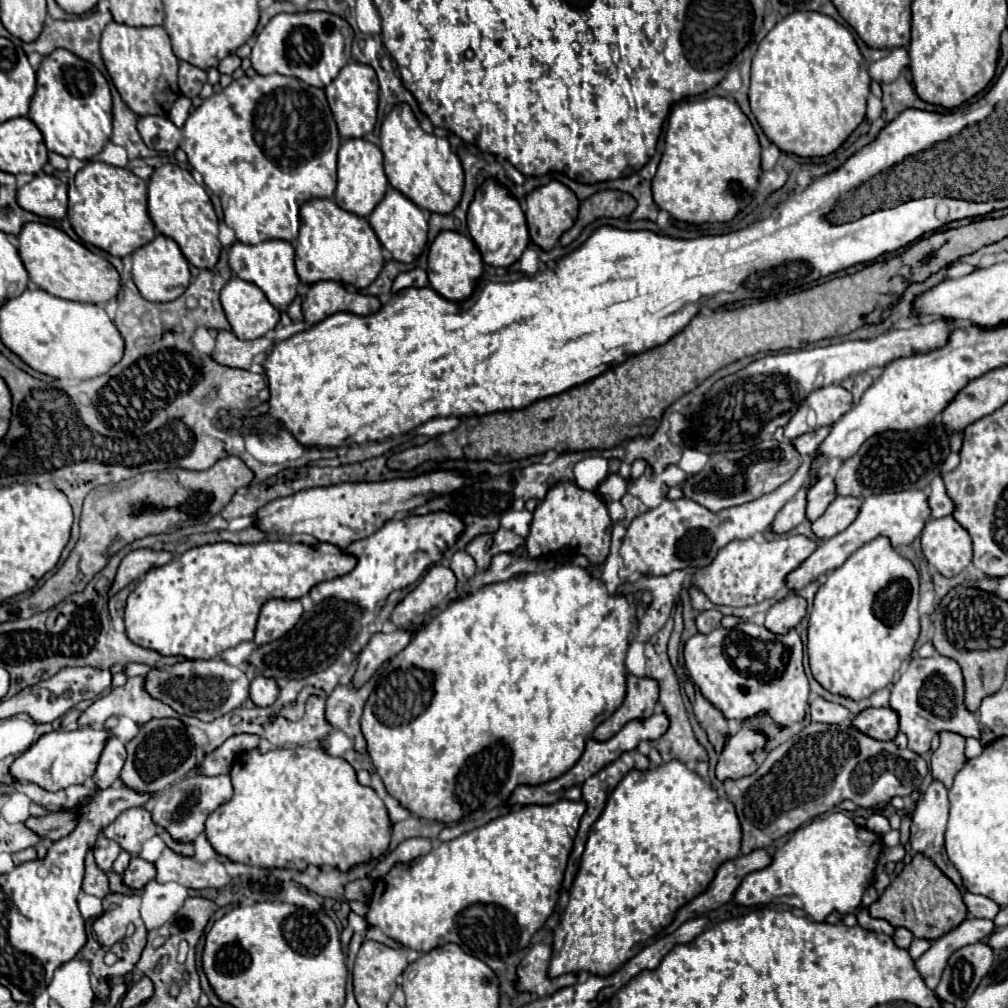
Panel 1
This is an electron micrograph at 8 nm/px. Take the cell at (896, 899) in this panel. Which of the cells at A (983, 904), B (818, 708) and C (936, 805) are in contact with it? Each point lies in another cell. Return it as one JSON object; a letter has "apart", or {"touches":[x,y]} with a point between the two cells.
{"A":{"touches":[965,904]},"B":"apart","C":{"touches":[939,869]}}

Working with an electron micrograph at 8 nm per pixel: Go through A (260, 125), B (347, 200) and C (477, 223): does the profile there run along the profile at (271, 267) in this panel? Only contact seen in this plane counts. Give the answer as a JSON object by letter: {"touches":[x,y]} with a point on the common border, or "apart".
{"A":{"touches":[265,240]},"B":"apart","C":"apart"}

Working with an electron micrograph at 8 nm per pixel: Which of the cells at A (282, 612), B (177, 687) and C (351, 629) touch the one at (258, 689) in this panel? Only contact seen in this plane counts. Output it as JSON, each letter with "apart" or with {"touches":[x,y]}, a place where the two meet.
{"A":"apart","B":{"touches":[248,689]},"C":{"touches":[268,676]}}

